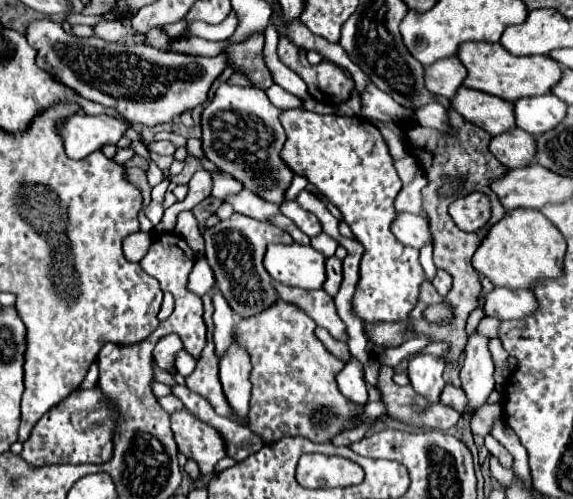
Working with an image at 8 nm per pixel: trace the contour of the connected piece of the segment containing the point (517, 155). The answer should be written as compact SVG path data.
M511 128L491 140L489 148L507 170L523 168L535 162L535 138L519 128Z

